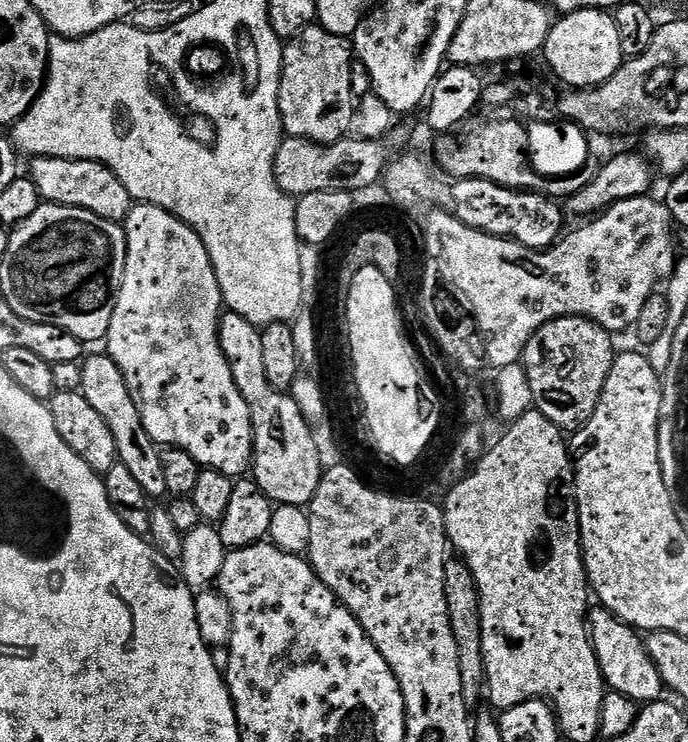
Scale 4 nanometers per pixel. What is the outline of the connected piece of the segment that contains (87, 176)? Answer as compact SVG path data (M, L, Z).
M36 156L30 164L30 179L47 203L90 210L107 220L127 221L134 207L132 192L119 180L118 174L97 160Z

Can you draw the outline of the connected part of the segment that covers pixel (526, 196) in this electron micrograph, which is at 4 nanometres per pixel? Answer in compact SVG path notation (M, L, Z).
M472 177L470 187L470 227L492 236L515 238L526 247L545 249L555 243L551 226L544 220L545 197L515 189L503 189L488 179Z

